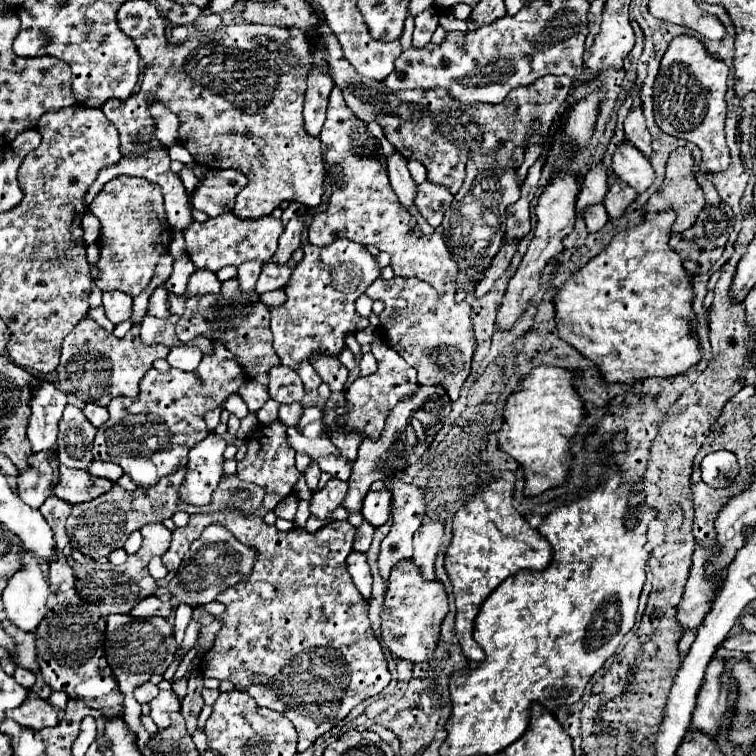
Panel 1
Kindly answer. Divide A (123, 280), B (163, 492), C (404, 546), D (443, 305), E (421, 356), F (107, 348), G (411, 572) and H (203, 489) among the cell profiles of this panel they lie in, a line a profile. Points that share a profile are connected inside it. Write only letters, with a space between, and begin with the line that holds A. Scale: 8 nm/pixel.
A
B
C
D E
F
G
H

